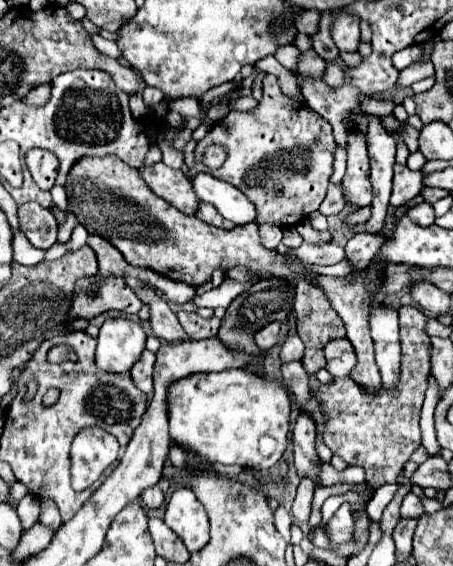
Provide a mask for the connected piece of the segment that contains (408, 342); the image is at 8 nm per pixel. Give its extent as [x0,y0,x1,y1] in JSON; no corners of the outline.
[312,305,432,489]

